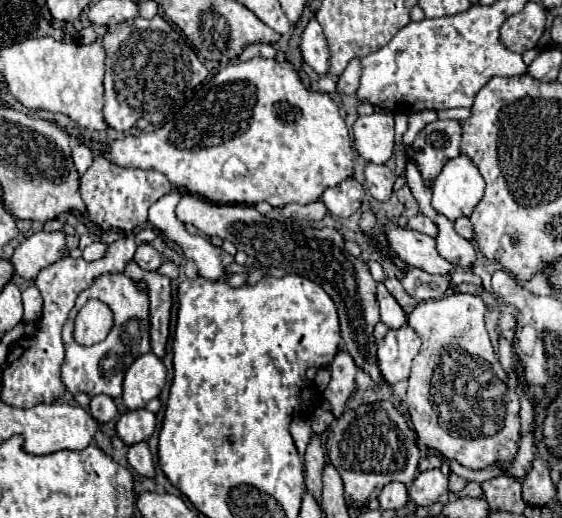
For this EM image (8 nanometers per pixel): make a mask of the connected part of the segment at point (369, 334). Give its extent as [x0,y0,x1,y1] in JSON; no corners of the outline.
[177,194,387,384]

